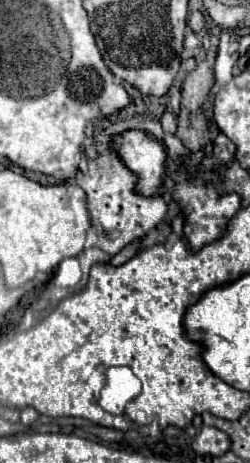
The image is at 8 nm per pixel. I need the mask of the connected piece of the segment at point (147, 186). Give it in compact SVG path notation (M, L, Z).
M128 131L114 141L124 163L138 173L138 191L154 195L166 175L166 151L144 131Z

